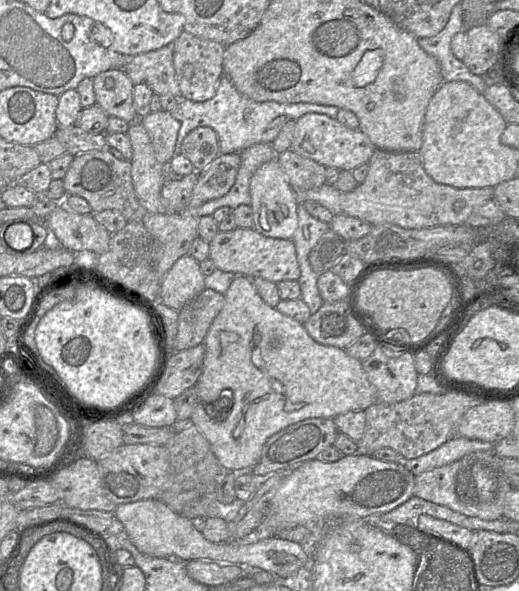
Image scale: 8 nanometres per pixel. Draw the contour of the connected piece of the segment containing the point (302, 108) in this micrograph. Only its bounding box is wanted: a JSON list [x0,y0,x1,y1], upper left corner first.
[170,75,339,155]

